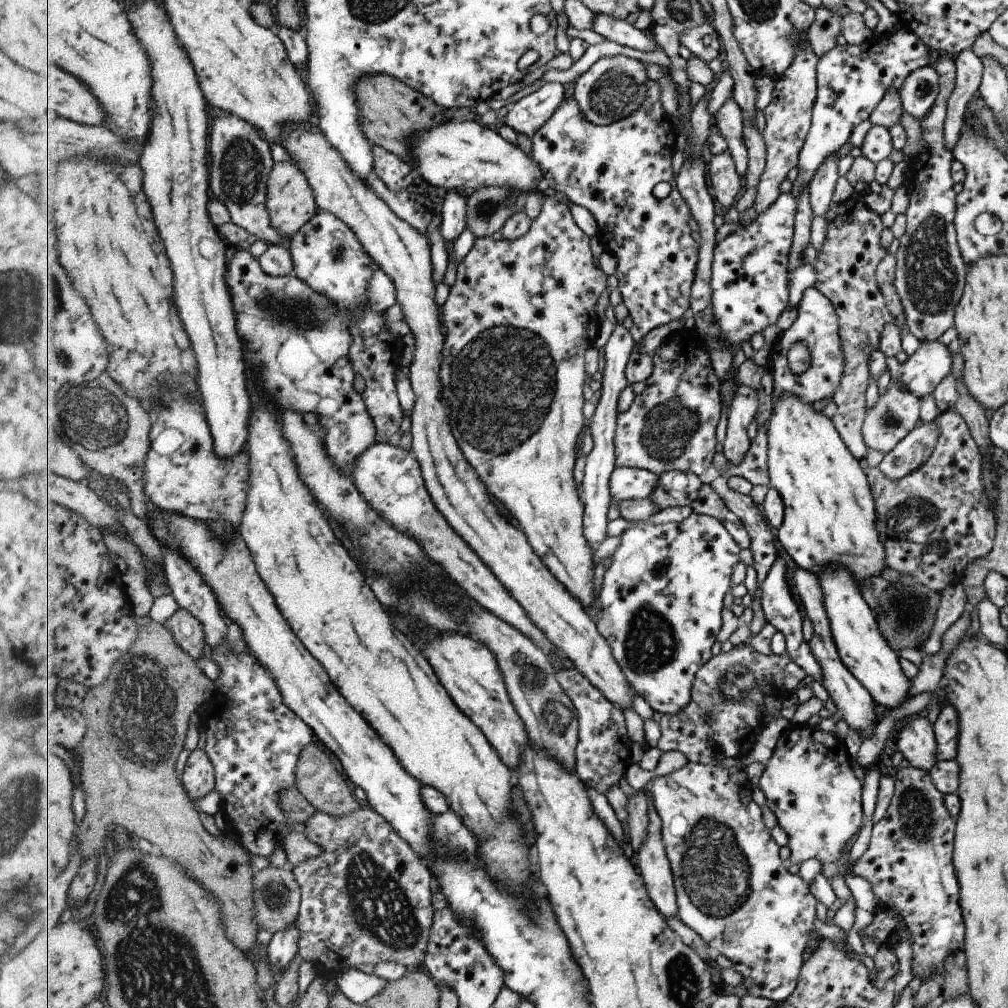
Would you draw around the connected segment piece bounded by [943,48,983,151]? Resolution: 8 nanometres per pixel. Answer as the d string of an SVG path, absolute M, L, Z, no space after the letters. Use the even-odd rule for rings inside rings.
M971 48L953 57L955 59L955 87L947 102L943 130L946 148L951 151L959 141L967 106L971 99L978 95L983 77L983 62Z

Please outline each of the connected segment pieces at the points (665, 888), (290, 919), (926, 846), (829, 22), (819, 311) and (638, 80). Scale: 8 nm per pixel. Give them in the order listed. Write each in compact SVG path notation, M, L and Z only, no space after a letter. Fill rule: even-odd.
M650 800L649 811L649 839L636 862L656 906L668 918L676 918L681 910L673 866L663 839L663 818L653 800Z
M269 866L257 871L253 881L255 882L256 920L261 928L275 935L280 931L296 927L294 925L298 924L304 897L302 885L294 869L288 866L282 868Z
M901 766L895 774L895 789L891 806L885 815L873 824L867 850L854 864L853 874L866 879L883 909L892 909L900 917L911 942L913 957L911 976L923 982L928 978L940 981L945 972L945 960L963 950L965 924L963 921L959 884L953 865L955 821L945 807L944 795L934 786L929 772Z
M824 6L815 10L815 19L806 32L806 38L817 57L828 54L837 46L836 38L841 33L842 16Z
M809 287L805 290L803 300L798 307L801 313L796 324L790 330L783 332L783 335L771 351L769 368L773 370L775 380L773 392L775 408L782 399L789 395L801 398L809 405L812 405L814 402L820 402L824 398L832 398L844 374L846 359L839 337L839 318L829 297L821 293L817 288ZM798 342L804 343L810 353L808 370L801 375L796 374L790 368L790 360L788 360L790 350Z
M625 55L602 57L577 80L574 96L586 116L597 125L611 125L632 116L649 99L649 69L640 60Z

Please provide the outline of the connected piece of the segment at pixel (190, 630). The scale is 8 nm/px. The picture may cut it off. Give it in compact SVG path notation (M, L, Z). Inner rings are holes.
M182 609L168 623L173 630L178 644L186 649L197 661L202 659L206 652L207 634L203 622L190 611Z

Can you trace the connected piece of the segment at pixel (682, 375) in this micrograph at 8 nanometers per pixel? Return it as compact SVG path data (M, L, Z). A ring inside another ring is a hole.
M682 328L658 348L654 356L655 371L647 380L646 390L636 397L632 408L619 415L617 430L617 466L648 469L660 476L668 471L681 470L704 474L712 468L718 448L718 424L725 404L723 380L714 368L713 357L705 349L698 328Z

